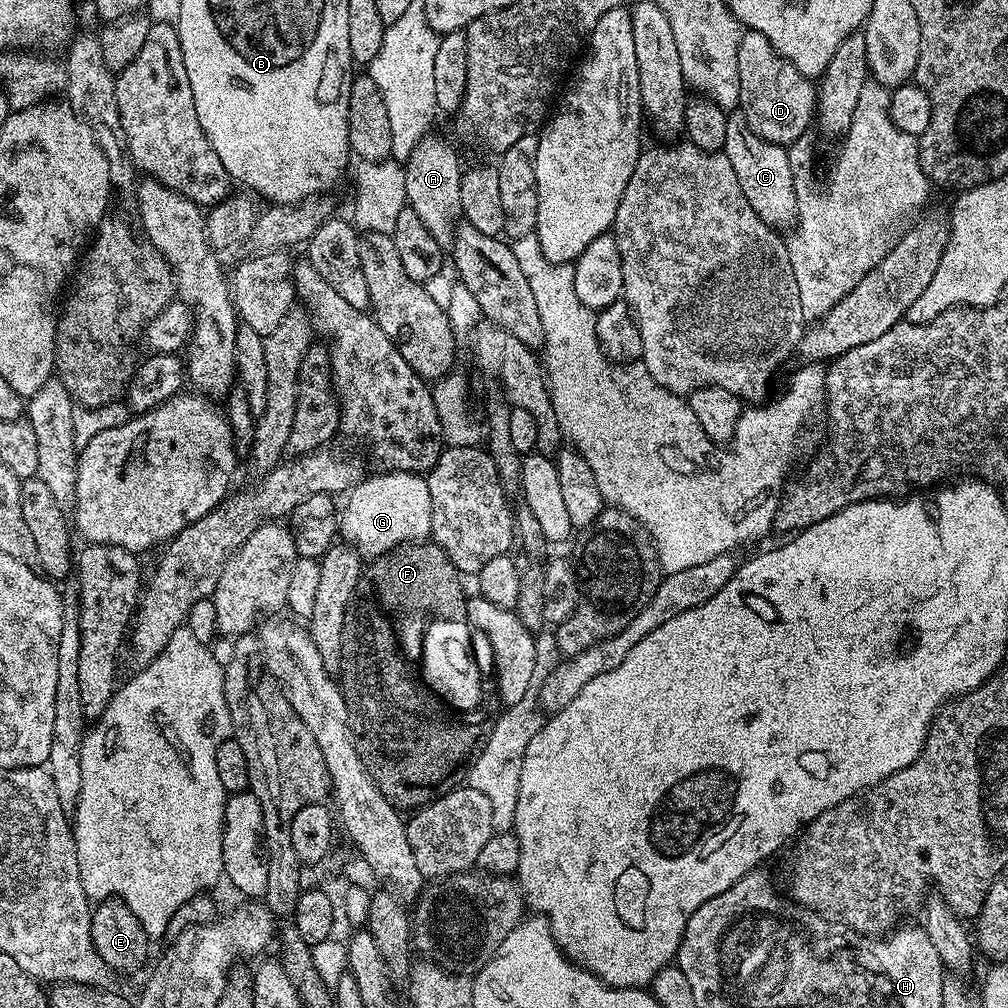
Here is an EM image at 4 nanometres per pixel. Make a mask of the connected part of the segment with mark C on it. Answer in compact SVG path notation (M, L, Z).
M736 110L729 115L723 154L726 158L730 158L730 166L734 166L734 174L738 174L738 186L742 186L742 194L746 194L746 202L750 202L754 214L758 214L758 218L762 218L766 226L777 230L794 229L799 214L798 198L795 197L798 176L795 171L792 173L792 160L788 157L788 152L789 149L785 145L771 144L762 139L744 120L743 112Z

